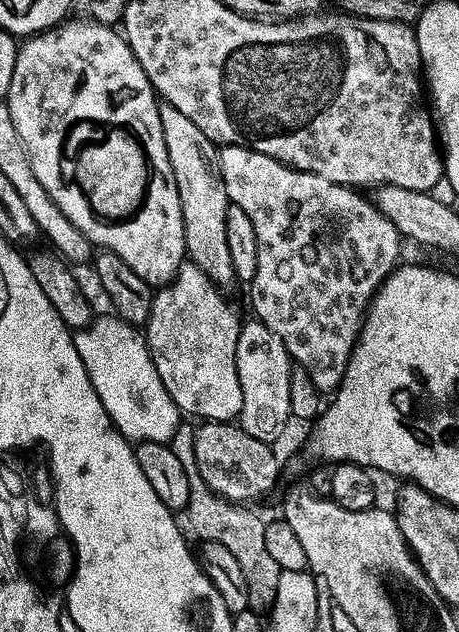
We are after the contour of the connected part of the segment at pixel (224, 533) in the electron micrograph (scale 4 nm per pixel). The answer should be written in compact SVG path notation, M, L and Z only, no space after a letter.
M182 425L175 433L171 444L175 456L179 457L180 464L187 471L188 484L191 489L187 510L189 523L193 526L193 531L198 535L201 543L223 545L239 560L239 565L243 569L243 577L247 580L249 610L258 613L272 612L275 597L279 597L279 577L282 569L270 556L264 540L266 520L261 520L248 506L227 502L209 488L207 481L203 481L203 477L199 473L199 461L195 461L196 436L197 432L192 426L189 428L189 425Z

